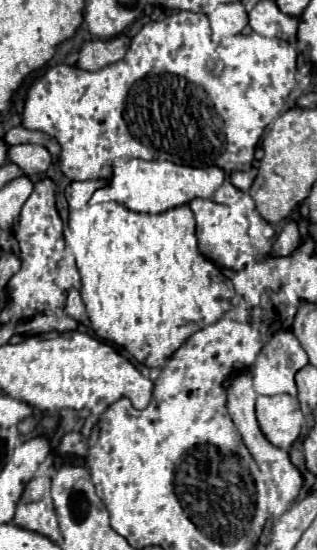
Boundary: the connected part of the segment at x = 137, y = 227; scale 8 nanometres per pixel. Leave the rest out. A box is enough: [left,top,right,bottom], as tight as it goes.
[67,181,231,369]

